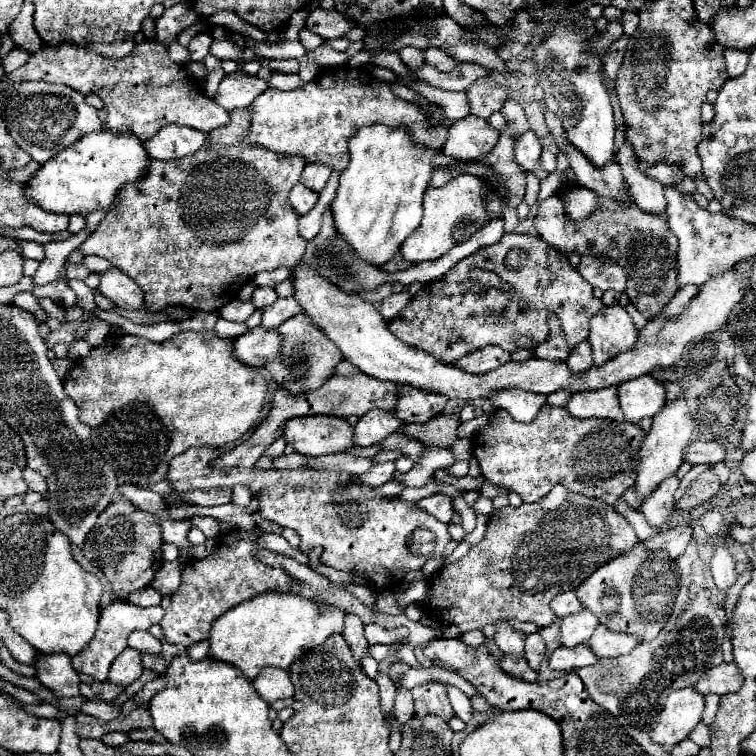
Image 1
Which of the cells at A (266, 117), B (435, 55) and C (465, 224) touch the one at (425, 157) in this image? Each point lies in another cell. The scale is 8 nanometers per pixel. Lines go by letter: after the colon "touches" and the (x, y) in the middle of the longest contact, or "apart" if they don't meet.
A: touches (388, 126)
B: apart
C: touches (420, 219)

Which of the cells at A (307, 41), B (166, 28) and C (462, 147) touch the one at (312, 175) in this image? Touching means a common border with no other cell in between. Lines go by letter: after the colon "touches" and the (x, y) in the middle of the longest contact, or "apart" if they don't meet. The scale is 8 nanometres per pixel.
A: apart
B: apart
C: apart

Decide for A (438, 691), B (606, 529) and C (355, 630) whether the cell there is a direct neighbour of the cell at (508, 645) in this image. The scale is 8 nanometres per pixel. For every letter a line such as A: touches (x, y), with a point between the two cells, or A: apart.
A: apart
B: touches (501, 619)
C: apart

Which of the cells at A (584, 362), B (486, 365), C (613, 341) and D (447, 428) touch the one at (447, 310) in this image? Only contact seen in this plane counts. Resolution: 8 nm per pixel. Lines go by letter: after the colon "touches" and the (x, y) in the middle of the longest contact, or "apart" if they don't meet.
A: touches (578, 343)
B: touches (481, 348)
C: touches (590, 319)
D: apart

